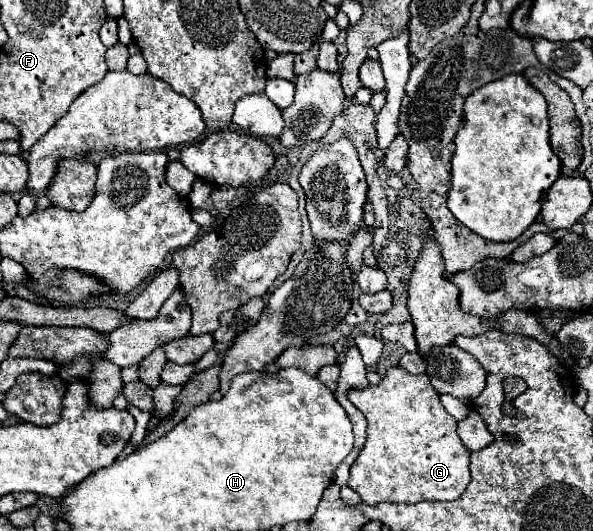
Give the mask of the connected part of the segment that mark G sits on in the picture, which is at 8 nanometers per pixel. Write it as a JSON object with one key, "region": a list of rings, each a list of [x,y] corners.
{"region":[[[403,367],[387,371],[379,385],[367,391],[351,391],[351,403],[367,417],[367,441],[351,467],[349,487],[359,493],[367,505],[375,503],[419,503],[419,501],[455,501],[469,483],[469,451],[457,435],[457,419],[453,419],[433,391],[427,375],[411,375]]]}

